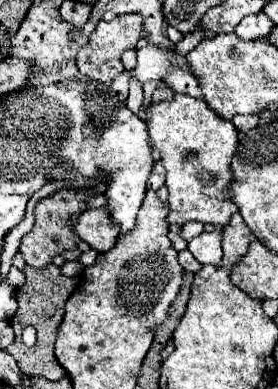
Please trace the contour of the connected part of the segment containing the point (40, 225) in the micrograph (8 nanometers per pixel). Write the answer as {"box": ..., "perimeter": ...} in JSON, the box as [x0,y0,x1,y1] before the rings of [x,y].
{"box":[20,189,90,269],"perimeter":[[[62,189],[58,193],[54,193],[52,197],[46,197],[42,199],[38,205],[36,205],[36,223],[32,227],[32,231],[28,235],[22,237],[22,243],[20,243],[20,251],[22,251],[22,257],[28,265],[34,265],[38,269],[46,267],[48,263],[52,263],[52,259],[64,251],[64,249],[76,249],[76,245],[80,243],[80,237],[74,233],[72,225],[74,221],[78,219],[78,215],[86,209],[84,201],[90,197],[88,191],[82,191],[82,193],[76,193],[76,191],[70,191],[70,189]]]}

